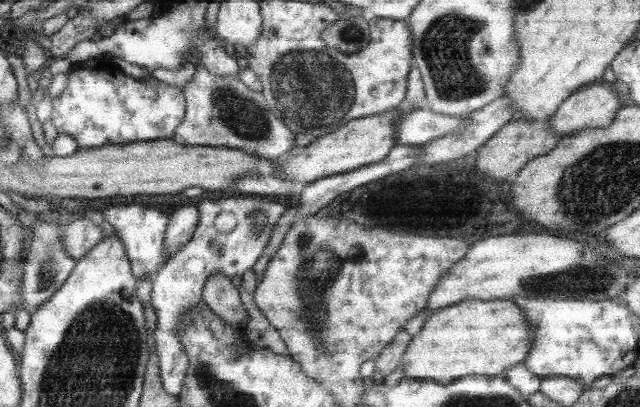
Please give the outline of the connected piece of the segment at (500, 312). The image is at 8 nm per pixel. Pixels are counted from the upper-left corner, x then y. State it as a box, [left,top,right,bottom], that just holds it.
[402,298,534,384]

